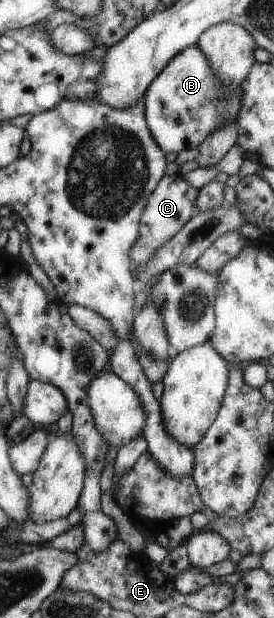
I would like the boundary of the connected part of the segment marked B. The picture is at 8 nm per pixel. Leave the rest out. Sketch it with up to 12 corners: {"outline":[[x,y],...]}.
{"outline":[[196,44],[143,92],[145,124],[165,154],[235,121],[240,88],[215,80]]}

